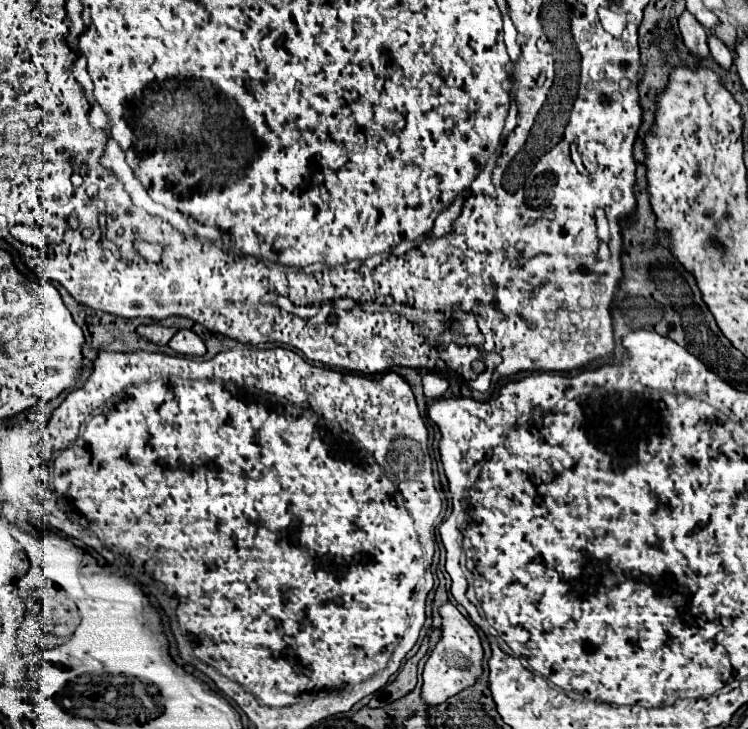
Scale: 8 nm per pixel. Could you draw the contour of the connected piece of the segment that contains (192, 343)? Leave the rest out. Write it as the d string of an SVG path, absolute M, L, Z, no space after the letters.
M178 330L174 334L174 338L168 342L168 346L184 356L204 356L206 354L206 346L204 342L192 332L192 330Z

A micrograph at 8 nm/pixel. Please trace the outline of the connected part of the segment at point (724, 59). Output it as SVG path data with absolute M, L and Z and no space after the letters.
M708 38L708 46L710 46L710 54L712 58L724 68L724 70L730 70L732 66L732 52L718 40L718 38Z

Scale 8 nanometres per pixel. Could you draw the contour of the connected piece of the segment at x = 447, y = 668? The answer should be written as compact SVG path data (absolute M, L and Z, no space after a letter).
M450 602L440 608L440 614L444 618L442 640L436 644L430 658L426 660L424 674L422 674L424 684L422 684L420 698L426 706L440 706L450 696L456 696L460 690L464 690L468 686L474 686L478 682L478 678L482 676L484 650L482 650L480 636L474 630L474 626Z

